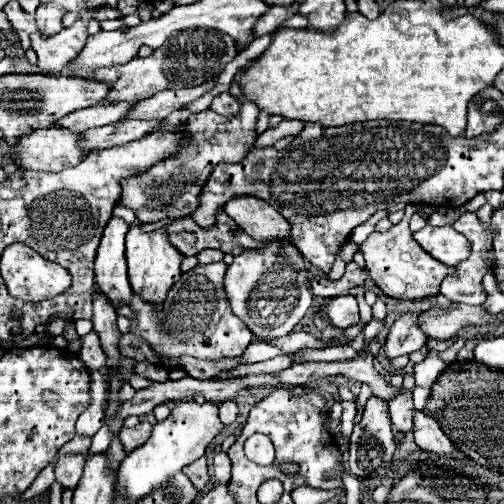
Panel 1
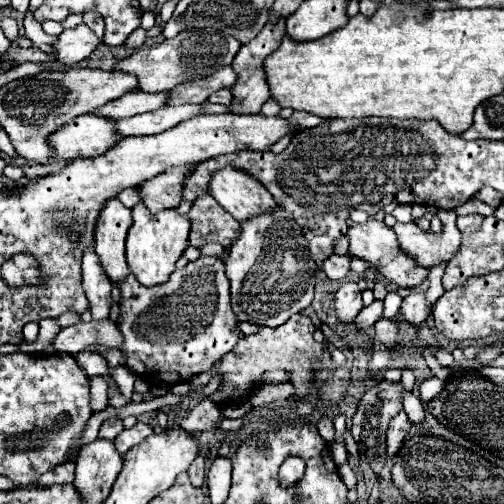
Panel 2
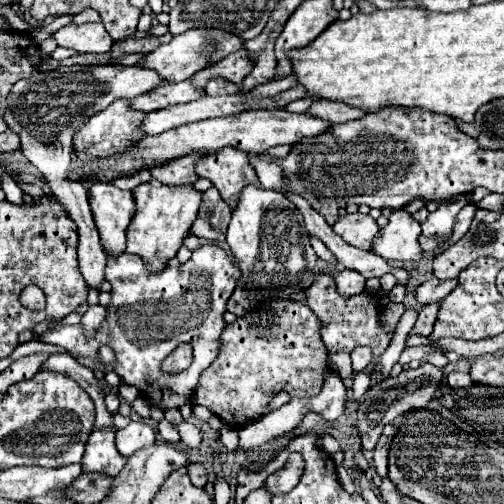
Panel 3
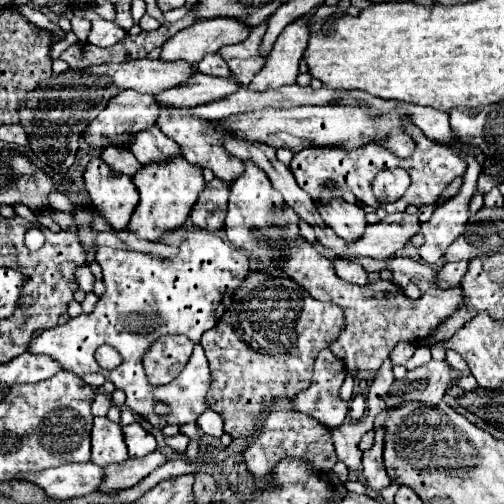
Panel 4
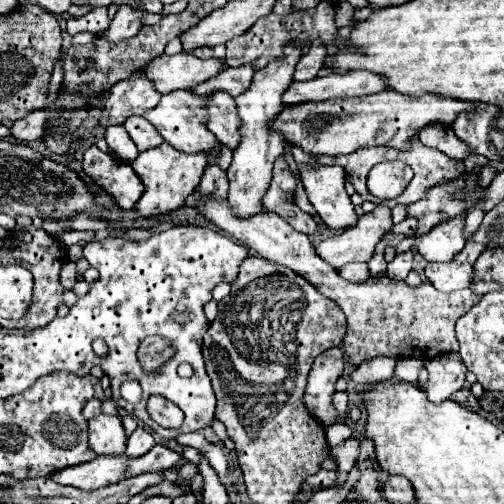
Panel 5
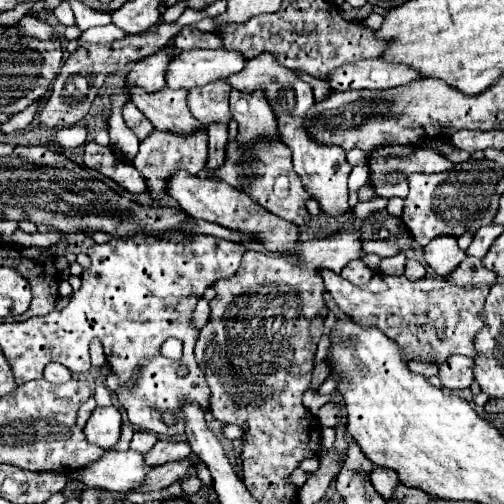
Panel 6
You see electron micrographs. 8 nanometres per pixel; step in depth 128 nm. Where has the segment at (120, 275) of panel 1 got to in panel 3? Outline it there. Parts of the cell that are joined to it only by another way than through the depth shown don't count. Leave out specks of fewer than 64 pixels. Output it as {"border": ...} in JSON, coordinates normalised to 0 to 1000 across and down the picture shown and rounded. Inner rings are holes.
{"border":[[[183,361],[179,409],[210,504],[238,508],[250,492],[250,452],[270,417],[262,385],[218,361]]]}

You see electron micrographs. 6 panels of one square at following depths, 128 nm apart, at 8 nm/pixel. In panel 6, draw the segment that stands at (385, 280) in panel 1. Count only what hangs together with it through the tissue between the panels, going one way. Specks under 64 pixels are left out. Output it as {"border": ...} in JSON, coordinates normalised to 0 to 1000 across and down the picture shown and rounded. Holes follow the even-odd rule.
{"border":[[[516,107],[504,119],[492,119],[492,127],[448,155],[448,163],[476,183],[504,183],[508,171],[524,175],[524,187],[548,222],[552,234],[552,258],[560,282],[579,298],[583,310],[583,337],[599,353],[603,373],[615,381],[615,389],[635,405],[635,417],[655,429],[679,429],[694,417],[690,409],[690,373],[687,357],[694,345],[694,325],[687,317],[687,302],[679,294],[655,294],[655,290],[631,290],[611,262],[603,258],[603,226],[623,206],[619,175],[587,151],[583,139],[563,135],[548,123],[540,107]]]}

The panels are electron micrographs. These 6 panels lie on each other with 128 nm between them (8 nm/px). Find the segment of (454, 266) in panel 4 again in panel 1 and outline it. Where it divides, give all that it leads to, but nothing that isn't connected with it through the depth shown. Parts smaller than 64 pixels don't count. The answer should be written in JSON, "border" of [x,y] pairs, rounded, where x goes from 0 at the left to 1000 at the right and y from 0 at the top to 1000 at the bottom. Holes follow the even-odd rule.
{"border":[[[806,619],[778,643],[766,683],[762,683],[762,702],[770,714],[798,706],[798,702],[817,702],[817,698],[833,694],[837,687],[845,687],[849,671],[825,647],[825,631],[829,631],[829,623]]]}

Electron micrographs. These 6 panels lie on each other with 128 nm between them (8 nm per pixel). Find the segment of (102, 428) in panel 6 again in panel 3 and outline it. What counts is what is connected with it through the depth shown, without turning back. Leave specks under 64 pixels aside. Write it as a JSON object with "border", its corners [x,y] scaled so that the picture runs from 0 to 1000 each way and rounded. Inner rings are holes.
{"border":[[[187,853],[159,921],[167,937],[214,937],[214,944],[230,944],[246,929],[250,909],[230,893],[226,853]]]}

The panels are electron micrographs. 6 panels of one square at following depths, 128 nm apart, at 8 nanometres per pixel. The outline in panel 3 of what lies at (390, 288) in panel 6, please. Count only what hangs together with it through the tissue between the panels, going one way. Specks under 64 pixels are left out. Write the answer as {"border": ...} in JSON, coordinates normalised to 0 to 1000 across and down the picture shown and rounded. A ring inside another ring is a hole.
{"border":[[[631,544],[623,563],[607,575],[607,599],[619,611],[619,619],[639,635],[639,675],[651,690],[651,698],[698,698],[710,687],[730,687],[738,694],[738,718],[746,722],[758,698],[770,690],[778,663],[766,663],[754,643],[754,619],[758,611],[750,607],[750,591],[718,579],[698,591],[683,591],[667,579],[663,552],[655,544]],[[853,603],[853,607],[837,611],[833,615],[833,627],[829,627],[829,639],[817,651],[817,663],[853,667],[857,663],[857,651],[861,651],[861,639],[865,639],[865,623],[869,623],[869,603]]]}

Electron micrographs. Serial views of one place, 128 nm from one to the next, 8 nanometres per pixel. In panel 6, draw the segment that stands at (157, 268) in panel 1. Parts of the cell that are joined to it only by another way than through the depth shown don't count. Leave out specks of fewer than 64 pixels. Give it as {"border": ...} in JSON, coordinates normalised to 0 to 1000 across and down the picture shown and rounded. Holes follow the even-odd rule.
{"border":[[[306,258],[302,270],[290,274],[278,286],[278,302],[262,317],[262,325],[270,329],[270,337],[282,341],[286,357],[294,365],[294,381],[298,381],[302,397],[317,397],[317,393],[329,389],[333,357],[353,337],[369,337],[377,349],[397,345],[405,337],[405,329],[409,329],[409,310],[413,310],[409,290],[413,290],[413,266],[409,266],[409,258],[381,262],[381,270],[345,270],[341,262]]]}

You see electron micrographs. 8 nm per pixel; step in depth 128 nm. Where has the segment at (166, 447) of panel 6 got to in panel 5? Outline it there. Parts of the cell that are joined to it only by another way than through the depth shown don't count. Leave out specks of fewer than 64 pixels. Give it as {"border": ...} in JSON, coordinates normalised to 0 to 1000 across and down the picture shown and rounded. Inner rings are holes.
{"border":[[[310,881],[294,901],[254,913],[254,948],[258,948],[258,944],[278,944],[278,940],[286,940],[286,937],[333,933],[333,929],[349,925],[353,917],[357,917],[357,901],[341,897],[341,893],[329,889],[329,885]]]}

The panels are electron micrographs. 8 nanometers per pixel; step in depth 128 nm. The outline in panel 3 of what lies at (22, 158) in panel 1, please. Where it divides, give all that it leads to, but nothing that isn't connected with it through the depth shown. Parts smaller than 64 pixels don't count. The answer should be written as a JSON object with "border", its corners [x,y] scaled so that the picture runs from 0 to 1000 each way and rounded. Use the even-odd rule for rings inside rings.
{"border":[[[230,198],[230,202],[222,202],[206,222],[194,222],[194,226],[179,230],[179,234],[171,238],[171,246],[147,266],[147,274],[143,274],[147,302],[183,306],[183,310],[194,310],[194,313],[222,310],[222,306],[234,306],[234,302],[250,302],[254,294],[262,294],[274,278],[282,278],[282,274],[290,270],[290,266],[278,258],[282,234],[286,234],[286,222],[262,218],[262,214],[250,206],[250,198]]]}

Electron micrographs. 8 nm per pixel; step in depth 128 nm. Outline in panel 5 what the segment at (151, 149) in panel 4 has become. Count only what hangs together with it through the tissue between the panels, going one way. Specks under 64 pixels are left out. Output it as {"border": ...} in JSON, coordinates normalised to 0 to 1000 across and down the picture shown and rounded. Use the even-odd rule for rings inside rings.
{"border":[[[258,230],[246,246],[250,262],[258,266],[262,282],[270,286],[274,302],[286,302],[294,294],[310,294],[325,282],[325,274],[313,266],[313,258],[290,238],[290,234],[274,234],[274,230]]]}

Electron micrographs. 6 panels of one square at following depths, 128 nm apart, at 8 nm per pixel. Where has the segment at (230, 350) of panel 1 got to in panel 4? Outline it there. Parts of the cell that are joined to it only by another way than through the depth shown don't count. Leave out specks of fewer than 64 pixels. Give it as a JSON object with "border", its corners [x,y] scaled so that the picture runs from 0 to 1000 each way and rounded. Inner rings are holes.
{"border":[[[377,460],[357,484],[353,508],[337,516],[306,516],[294,504],[262,496],[198,492],[190,500],[190,520],[202,532],[210,579],[194,595],[187,619],[139,631],[127,647],[87,655],[60,679],[56,698],[103,706],[155,746],[202,738],[210,754],[222,754],[230,770],[250,778],[250,806],[270,821],[286,821],[310,849],[321,849],[325,841],[361,845],[369,837],[389,837],[413,810],[409,778],[417,766],[417,734],[397,687],[397,667],[429,647],[429,611],[444,583],[460,587],[468,567],[492,548],[492,500],[468,496],[452,476],[440,476],[421,460]],[[313,663],[365,663],[389,679],[385,702],[361,742],[325,766],[302,766],[290,754],[282,726],[282,710]],[[190,683],[226,687],[242,706],[242,722],[218,738],[198,734],[187,714]],[[313,798],[337,810],[333,825],[313,825],[306,817],[306,802]]]}

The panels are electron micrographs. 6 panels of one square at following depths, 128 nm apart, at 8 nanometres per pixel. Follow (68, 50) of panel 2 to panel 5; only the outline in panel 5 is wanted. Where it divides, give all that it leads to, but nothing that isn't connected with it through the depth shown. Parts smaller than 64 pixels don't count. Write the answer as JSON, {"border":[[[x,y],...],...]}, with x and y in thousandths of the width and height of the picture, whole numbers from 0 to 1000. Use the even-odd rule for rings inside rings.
{"border":[[[242,12],[230,32],[222,36],[210,63],[202,63],[202,75],[214,83],[238,83],[246,75],[262,75],[282,56],[282,20],[262,20],[258,12]]]}

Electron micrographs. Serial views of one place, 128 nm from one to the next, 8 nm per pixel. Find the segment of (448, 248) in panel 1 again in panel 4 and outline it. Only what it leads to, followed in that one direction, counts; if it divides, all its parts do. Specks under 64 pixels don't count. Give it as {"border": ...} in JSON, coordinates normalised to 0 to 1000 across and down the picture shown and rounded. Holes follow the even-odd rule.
{"border":[[[810,421],[770,425],[758,440],[734,444],[714,476],[690,484],[690,504],[766,516],[774,508],[786,508],[825,460],[829,429]]]}

